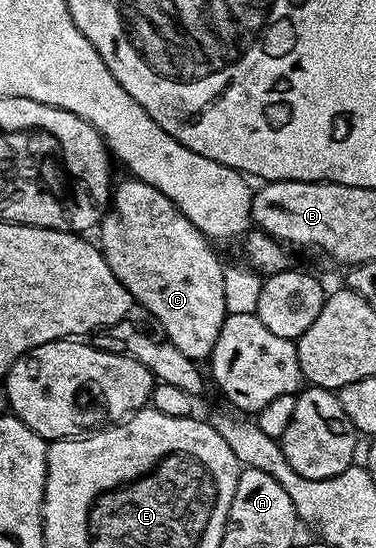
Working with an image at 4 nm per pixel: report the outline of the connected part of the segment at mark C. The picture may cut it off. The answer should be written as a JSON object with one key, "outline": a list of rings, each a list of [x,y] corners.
{"outline":[[[125,179],[113,186],[110,208],[100,222],[100,248],[108,267],[122,286],[162,324],[165,340],[192,359],[209,358],[228,312],[224,297],[224,262],[214,254],[207,236],[199,231],[156,187],[137,179]]]}

